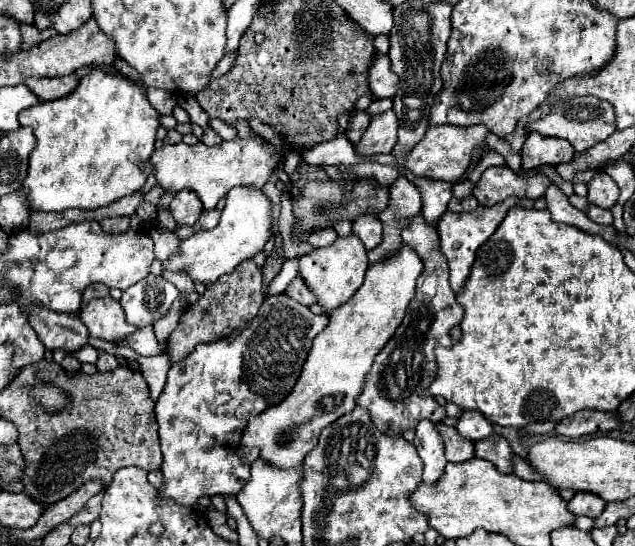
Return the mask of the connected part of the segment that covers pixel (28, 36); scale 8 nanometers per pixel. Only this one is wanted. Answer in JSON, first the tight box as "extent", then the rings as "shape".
{"extent":[21,24,59,50],"shape":[[[23,24],[21,26],[21,36],[23,36],[23,50],[29,50],[33,46],[37,46],[39,42],[47,40],[47,38],[53,38],[57,36],[59,32],[53,32],[53,28],[49,30],[37,30],[35,26],[29,26],[29,24]]]}

